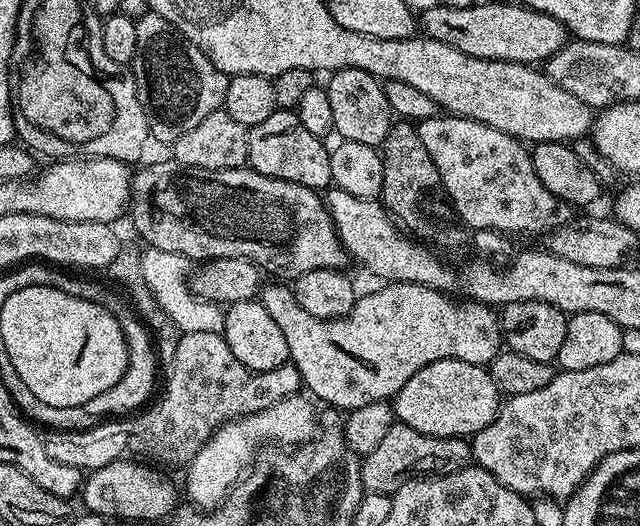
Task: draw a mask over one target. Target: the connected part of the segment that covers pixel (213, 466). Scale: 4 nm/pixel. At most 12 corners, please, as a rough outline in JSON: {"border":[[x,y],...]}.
{"border":[[306,395],[221,425],[186,465],[188,501],[218,508],[262,444],[317,432]]}

